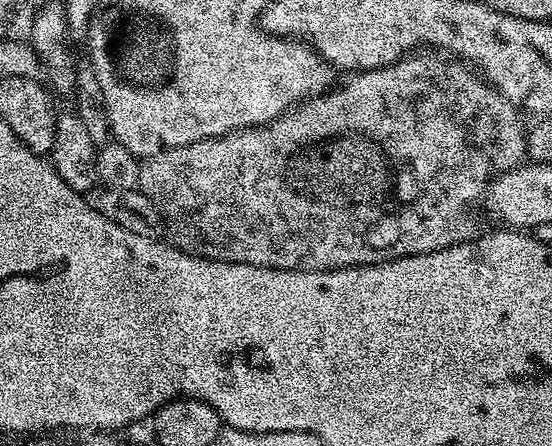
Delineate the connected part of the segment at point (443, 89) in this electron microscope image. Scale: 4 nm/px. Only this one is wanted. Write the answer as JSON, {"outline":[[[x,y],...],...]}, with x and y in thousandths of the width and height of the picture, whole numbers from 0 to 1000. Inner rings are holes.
{"outline":[[[754,112],[694,152],[650,157],[638,170],[643,173],[625,182],[621,197],[609,195],[583,215],[565,215],[525,256],[514,256],[489,278],[442,287],[417,296],[413,305],[379,309],[335,327],[301,332],[295,341],[264,352],[252,372],[250,424],[284,462],[290,487],[299,496],[299,511],[310,518],[308,536],[315,554],[346,574],[362,574],[366,583],[500,601],[518,610],[594,610],[612,601],[688,592],[728,574],[774,570],[793,556],[859,538],[864,513],[861,493],[853,487],[853,455],[866,439],[870,446],[877,437],[879,415],[899,388],[909,390],[942,374],[955,348],[955,287],[940,262],[942,244],[924,233],[891,188],[882,186],[848,146],[788,112]],[[839,287],[846,287],[846,332],[839,332]],[[730,350],[737,350],[737,466],[723,466],[723,457],[716,457],[716,439],[708,439],[708,430],[716,430],[716,377],[730,368]]]}

